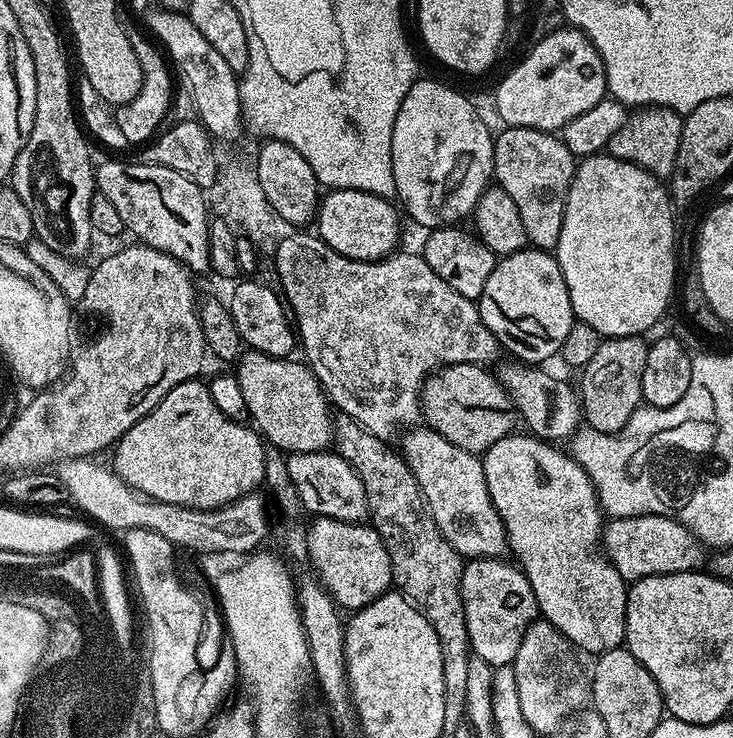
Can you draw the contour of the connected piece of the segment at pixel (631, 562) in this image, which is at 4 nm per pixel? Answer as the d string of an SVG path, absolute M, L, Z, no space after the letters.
M618 516L609 519L604 525L602 533L602 543L607 551L608 559L612 561L612 565L618 570L618 574L626 582L635 582L646 578L647 576L661 576L662 574L678 574L679 572L694 572L703 569L706 564L706 556L704 560L704 551L706 551L705 545L699 540L694 533L690 531L685 524L680 524L676 520L671 520L668 516Z

